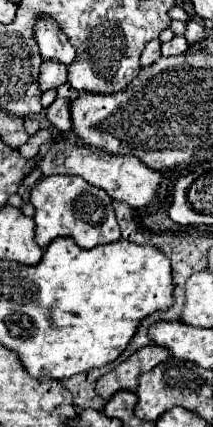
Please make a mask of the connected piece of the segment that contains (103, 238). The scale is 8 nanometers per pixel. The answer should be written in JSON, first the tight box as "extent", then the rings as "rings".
{"extent":[31,175,121,249],"rings":[[[51,175],[43,177],[31,189],[31,203],[35,205],[35,241],[39,247],[47,247],[57,237],[73,237],[77,245],[89,249],[103,243],[113,243],[121,237],[115,211],[111,207],[111,197],[81,177],[71,175]]]}

